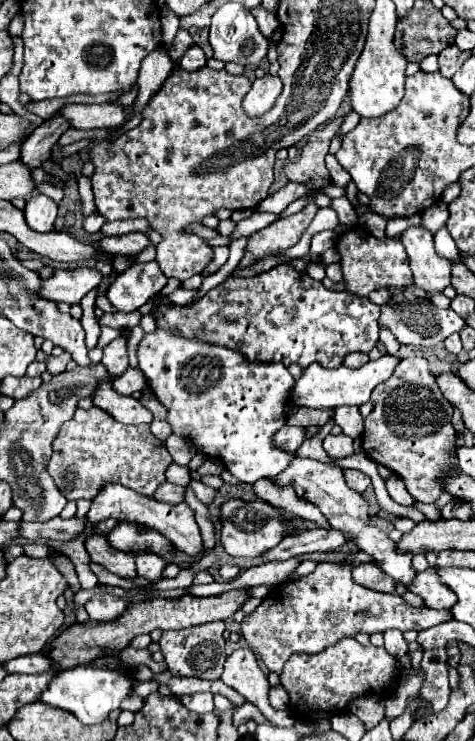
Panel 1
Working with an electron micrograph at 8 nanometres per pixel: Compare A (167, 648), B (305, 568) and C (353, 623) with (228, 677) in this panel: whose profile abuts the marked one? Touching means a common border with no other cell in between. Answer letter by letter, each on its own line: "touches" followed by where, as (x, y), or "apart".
A: touches (223, 667)
B: apart
C: touches (253, 651)

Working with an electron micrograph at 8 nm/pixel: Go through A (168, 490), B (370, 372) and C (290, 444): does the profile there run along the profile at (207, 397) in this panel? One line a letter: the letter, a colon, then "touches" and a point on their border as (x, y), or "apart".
A: apart
B: touches (290, 391)
C: touches (276, 446)

